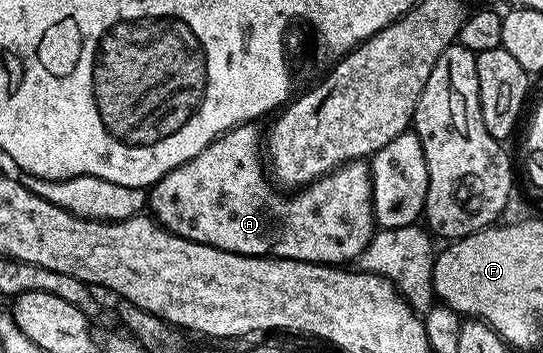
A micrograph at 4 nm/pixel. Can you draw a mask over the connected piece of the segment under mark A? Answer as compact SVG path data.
M250 122L241 124L239 127L231 129L230 132L225 132L221 136L218 136L217 139L212 140L202 152L195 154L195 158L183 162L175 170L167 173L159 183L148 189L147 208L151 213L152 219L162 224L168 232L174 232L176 236L182 236L191 242L210 244L219 250L234 252L240 256L263 256L279 260L305 260L308 264L328 264L330 266L344 265L346 263L344 260L356 261L361 255L361 252L371 242L375 233L373 187L371 186L371 178L369 177L369 164L365 160L353 160L350 164L342 164L334 172L328 172L327 175L320 176L313 183L296 189L292 194L282 194L274 187L270 177L263 171L263 132L262 129L260 132L257 127L258 125L256 123Z

